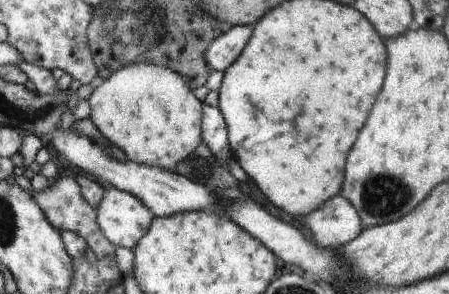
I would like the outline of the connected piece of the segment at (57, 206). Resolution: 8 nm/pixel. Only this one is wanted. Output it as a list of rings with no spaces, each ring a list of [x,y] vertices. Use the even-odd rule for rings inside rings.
[[[61,177],[56,183],[50,183],[45,190],[41,190],[41,192],[32,190],[30,193],[33,196],[33,200],[37,200],[37,204],[41,206],[41,210],[48,214],[49,222],[59,232],[75,232],[77,236],[87,242],[88,247],[93,250],[97,258],[114,258],[116,246],[103,236],[103,232],[101,232],[101,228],[97,224],[96,209],[91,208],[85,202],[75,178]]]

